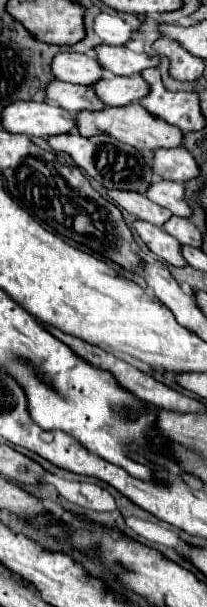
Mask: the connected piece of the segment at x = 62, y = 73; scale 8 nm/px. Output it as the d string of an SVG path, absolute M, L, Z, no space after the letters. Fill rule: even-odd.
M63 52L53 58L53 74L61 82L69 84L81 84L81 86L93 86L93 82L99 82L103 78L103 68L97 60L75 54L75 52Z

